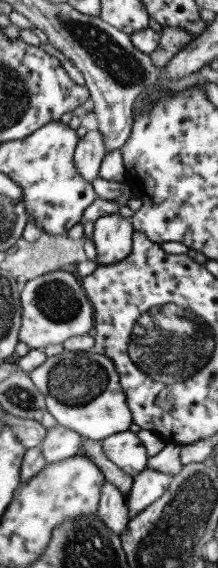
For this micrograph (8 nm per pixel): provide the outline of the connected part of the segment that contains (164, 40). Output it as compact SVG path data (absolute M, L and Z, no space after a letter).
M163 27L158 48L150 54L152 64L164 68L174 55L186 48L194 37L180 27Z

